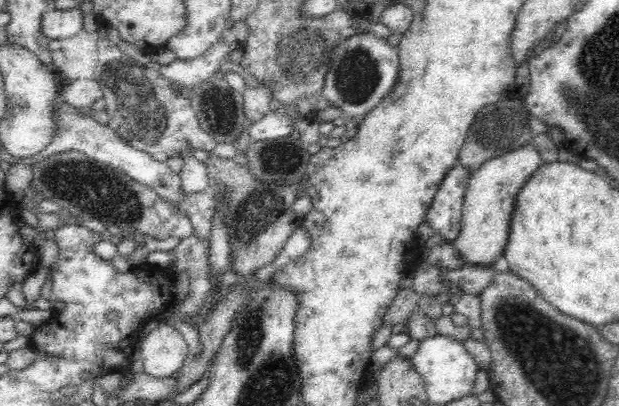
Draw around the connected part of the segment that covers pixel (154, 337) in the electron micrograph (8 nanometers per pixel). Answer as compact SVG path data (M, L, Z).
M163 322L145 336L140 346L144 372L155 378L172 378L188 357L183 336L173 325Z

